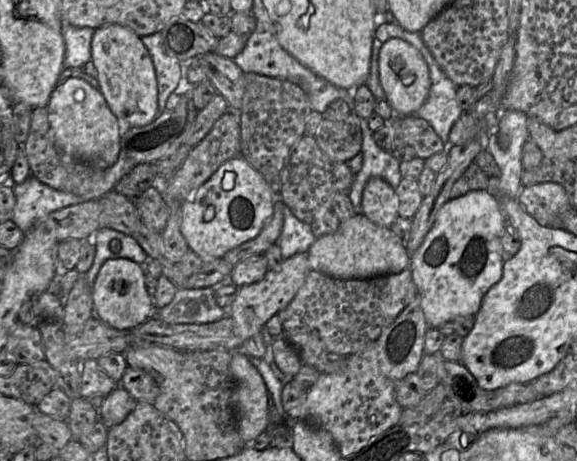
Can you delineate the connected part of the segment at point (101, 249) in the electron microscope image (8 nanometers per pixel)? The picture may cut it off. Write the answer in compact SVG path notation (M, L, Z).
M99 228L94 232L92 239L96 247L96 253L92 266L85 273L91 289L93 289L101 266L108 259L125 258L141 264L148 257L132 236L110 228Z

